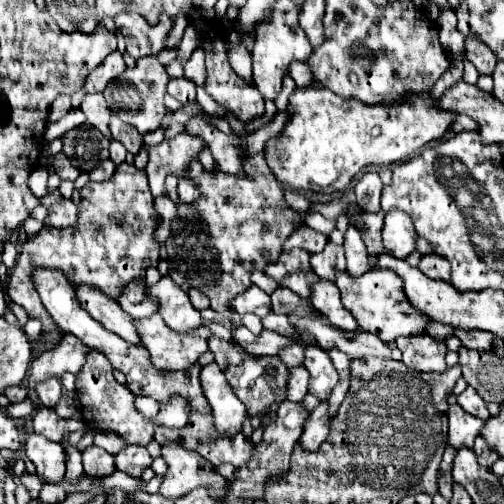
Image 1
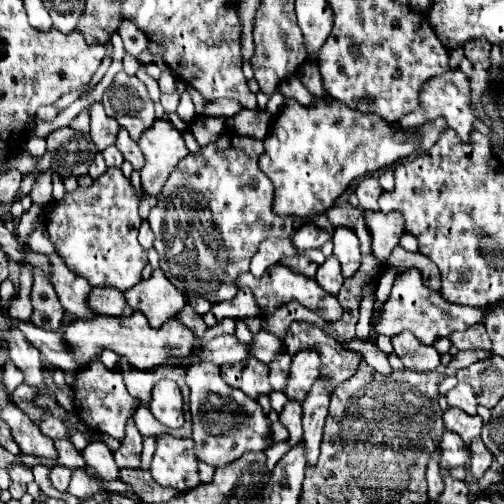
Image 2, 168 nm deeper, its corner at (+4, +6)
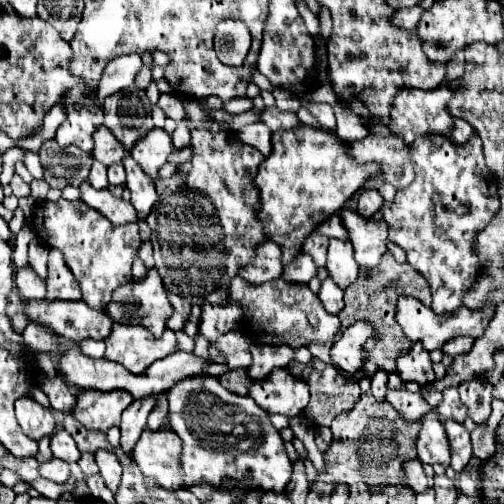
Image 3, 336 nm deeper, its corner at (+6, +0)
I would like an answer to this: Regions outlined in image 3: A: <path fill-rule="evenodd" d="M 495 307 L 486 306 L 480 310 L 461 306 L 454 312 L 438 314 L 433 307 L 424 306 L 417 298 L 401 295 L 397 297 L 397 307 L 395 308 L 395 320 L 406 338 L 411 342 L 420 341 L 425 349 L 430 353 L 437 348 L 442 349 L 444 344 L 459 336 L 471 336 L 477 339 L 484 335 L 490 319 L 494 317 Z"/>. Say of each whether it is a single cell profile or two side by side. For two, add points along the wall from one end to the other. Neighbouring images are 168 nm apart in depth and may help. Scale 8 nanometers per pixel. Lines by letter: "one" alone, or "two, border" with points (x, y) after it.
A: one

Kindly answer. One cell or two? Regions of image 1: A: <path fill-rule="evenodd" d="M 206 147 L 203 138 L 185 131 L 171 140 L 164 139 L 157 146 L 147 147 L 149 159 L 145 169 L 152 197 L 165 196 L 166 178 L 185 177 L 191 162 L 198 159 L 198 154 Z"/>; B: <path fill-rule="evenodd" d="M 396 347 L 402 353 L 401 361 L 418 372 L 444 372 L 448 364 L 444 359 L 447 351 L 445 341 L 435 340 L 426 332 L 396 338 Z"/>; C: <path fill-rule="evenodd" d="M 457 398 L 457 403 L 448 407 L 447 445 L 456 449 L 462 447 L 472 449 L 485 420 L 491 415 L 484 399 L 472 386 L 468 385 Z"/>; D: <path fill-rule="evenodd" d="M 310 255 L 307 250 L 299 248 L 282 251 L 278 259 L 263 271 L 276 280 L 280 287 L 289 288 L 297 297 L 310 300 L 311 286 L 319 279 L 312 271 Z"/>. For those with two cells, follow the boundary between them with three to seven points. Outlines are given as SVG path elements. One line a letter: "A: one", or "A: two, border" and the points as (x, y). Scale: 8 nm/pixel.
A: one
B: one
C: two, border (456, 403), (467, 412), (484, 421)
D: two, border (311, 271), (291, 273), (280, 284)

